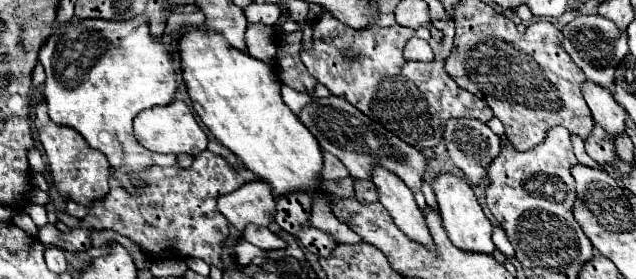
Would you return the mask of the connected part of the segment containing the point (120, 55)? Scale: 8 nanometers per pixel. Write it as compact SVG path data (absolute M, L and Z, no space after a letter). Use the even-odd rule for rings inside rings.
M73 18L71 22L55 26L39 52L39 62L47 74L43 98L49 118L59 126L77 130L91 148L105 152L117 180L121 180L129 192L135 192L129 184L133 170L153 164L173 166L177 162L175 154L145 150L133 138L133 118L147 108L171 104L177 90L173 60L165 52L163 42L149 36L145 18L129 22Z

